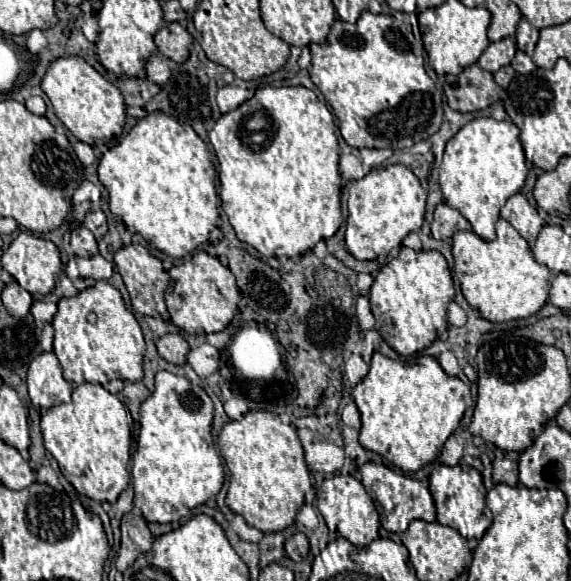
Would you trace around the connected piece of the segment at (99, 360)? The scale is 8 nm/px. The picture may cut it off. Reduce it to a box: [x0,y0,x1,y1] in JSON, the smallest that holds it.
[52,281,146,394]

